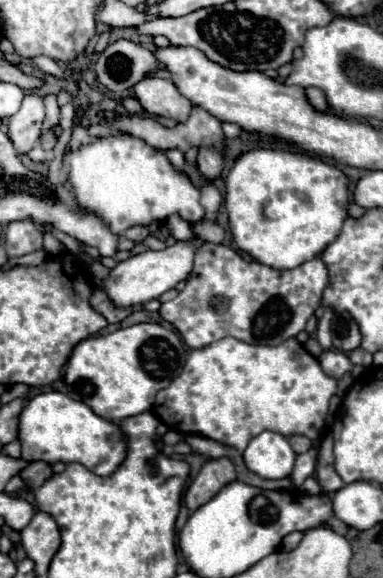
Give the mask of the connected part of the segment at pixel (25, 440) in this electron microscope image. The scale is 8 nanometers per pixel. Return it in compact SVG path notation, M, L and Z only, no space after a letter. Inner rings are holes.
M62 392L38 394L28 400L24 410L20 412L18 440L22 444L22 460L26 462L78 462L88 470L102 466L104 476L112 474L120 466L126 452L126 438L116 424L96 416L90 406L72 400Z

